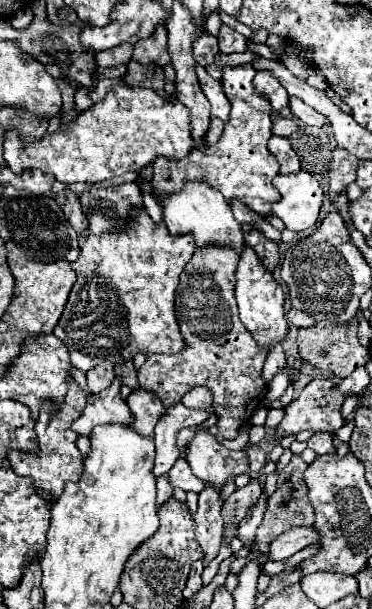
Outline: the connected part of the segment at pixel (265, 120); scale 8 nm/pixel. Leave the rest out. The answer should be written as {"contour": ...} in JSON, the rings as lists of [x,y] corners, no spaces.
{"contour":[[[251,64],[223,68],[221,84],[227,100],[231,102],[231,114],[223,134],[217,144],[193,148],[193,152],[189,152],[189,156],[181,160],[155,160],[151,186],[157,200],[161,200],[161,196],[165,194],[179,192],[185,182],[199,180],[213,184],[213,188],[217,188],[227,202],[231,202],[231,198],[239,198],[261,216],[271,212],[271,204],[277,200],[277,190],[271,184],[271,180],[279,174],[279,164],[267,148],[267,142],[271,138],[271,104],[265,96],[255,92],[255,74],[257,70]]]}

